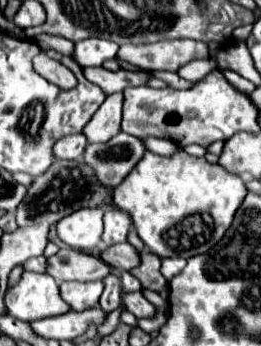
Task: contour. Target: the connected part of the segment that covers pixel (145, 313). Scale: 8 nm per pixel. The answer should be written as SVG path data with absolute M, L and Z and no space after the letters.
M129 292L121 294L123 304L129 312L133 312L137 318L151 318L155 314L155 306L141 294L141 292Z

